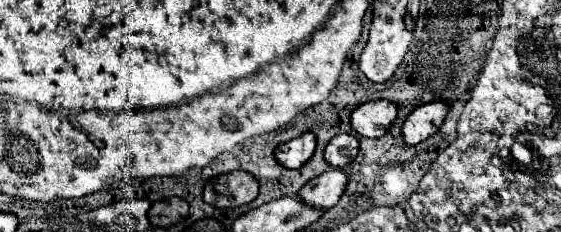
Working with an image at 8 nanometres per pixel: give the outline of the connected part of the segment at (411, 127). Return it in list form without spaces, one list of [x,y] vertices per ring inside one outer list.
[[[428,102],[424,106],[414,108],[402,128],[404,142],[408,146],[416,146],[418,142],[432,136],[442,126],[448,110],[450,110],[450,106],[444,102]]]

